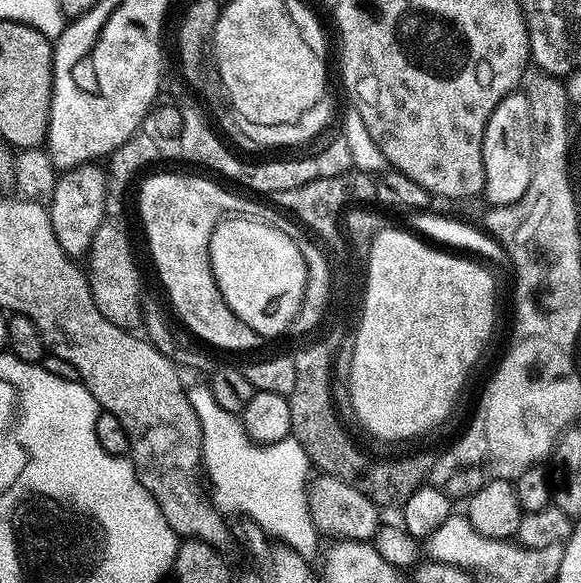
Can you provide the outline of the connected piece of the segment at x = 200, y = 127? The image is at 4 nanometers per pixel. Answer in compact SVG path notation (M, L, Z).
M167 103L167 113L161 113L160 106L150 110L148 116L142 121L142 132L157 135L159 149L164 158L183 159L195 165L201 165L211 171L223 175L257 193L272 195L279 191L291 191L291 187L303 187L299 175L287 175L285 165L299 165L299 155L285 155L275 161L269 159L258 160L261 169L245 169L245 159L236 156L214 133L203 119L199 109L195 105L184 104L182 117L175 119L173 129L173 117L178 104Z

